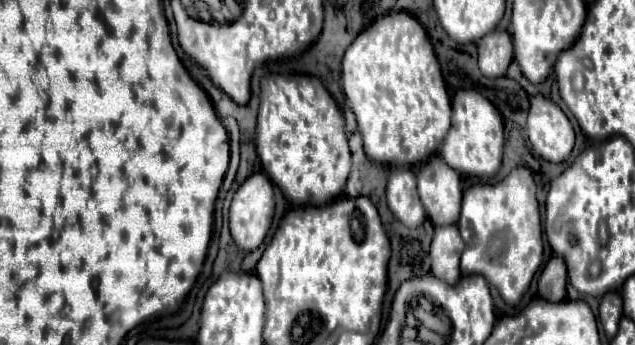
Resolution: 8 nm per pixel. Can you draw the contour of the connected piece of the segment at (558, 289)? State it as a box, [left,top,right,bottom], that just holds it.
[538,256,566,302]

